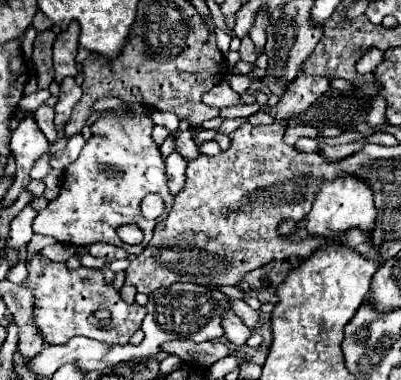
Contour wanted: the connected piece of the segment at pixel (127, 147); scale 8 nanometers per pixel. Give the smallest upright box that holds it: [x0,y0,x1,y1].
[33,114,173,254]

